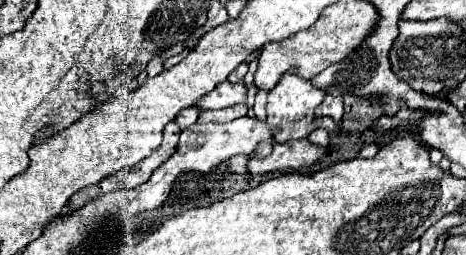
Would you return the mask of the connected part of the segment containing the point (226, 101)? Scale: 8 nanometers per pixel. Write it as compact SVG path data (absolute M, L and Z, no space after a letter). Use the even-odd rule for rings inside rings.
M228 80L219 84L217 87L219 97L219 108L227 108L241 102L245 102L247 98L247 88L243 81L239 84L231 84Z

